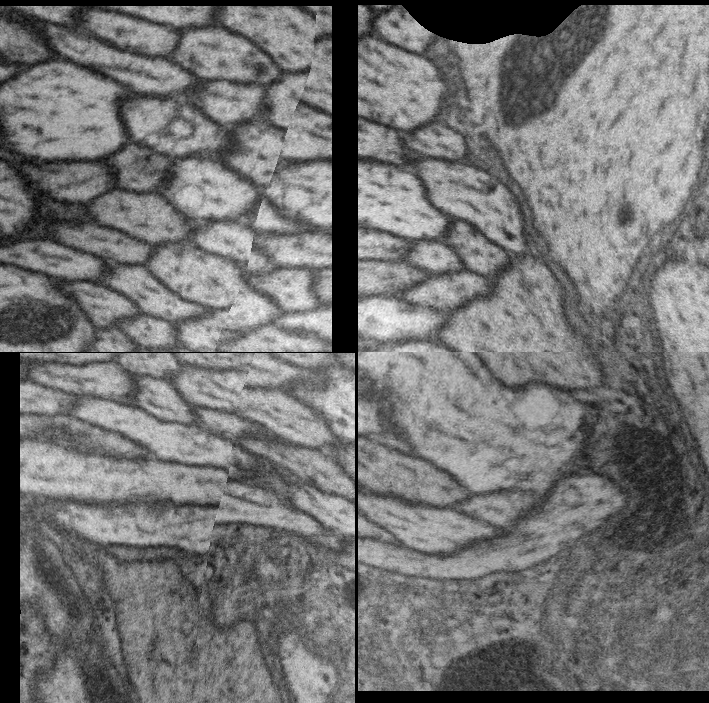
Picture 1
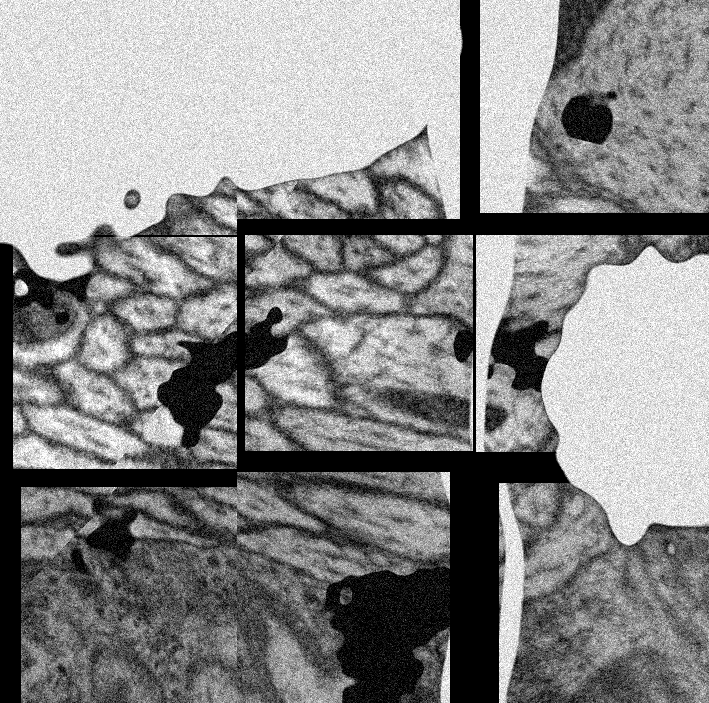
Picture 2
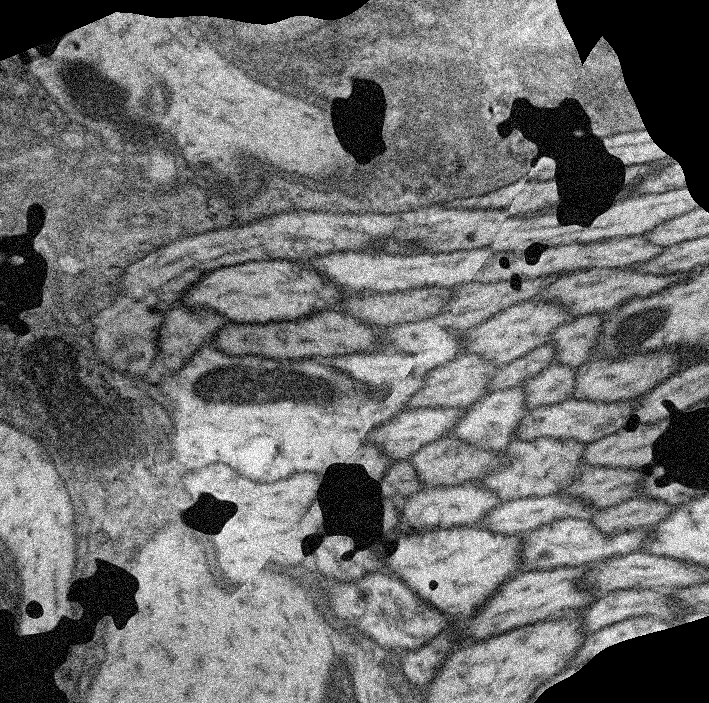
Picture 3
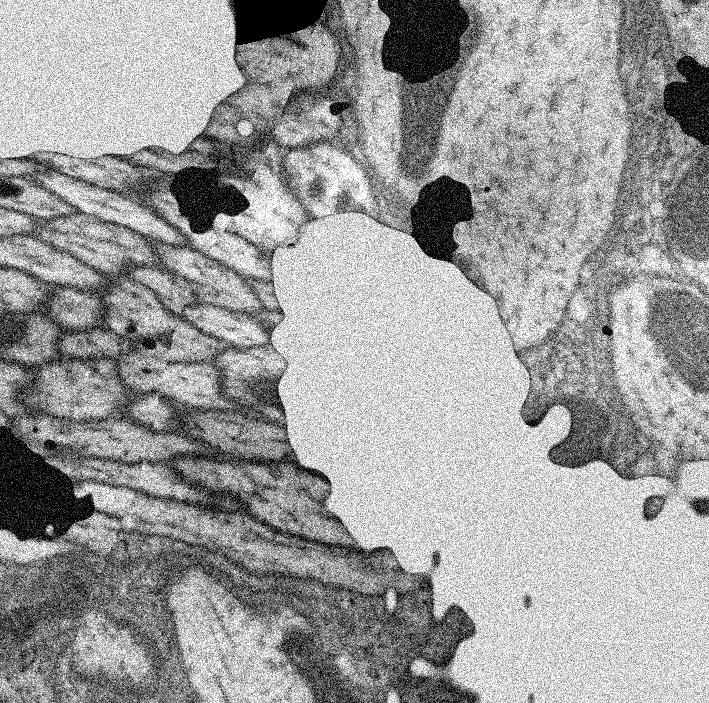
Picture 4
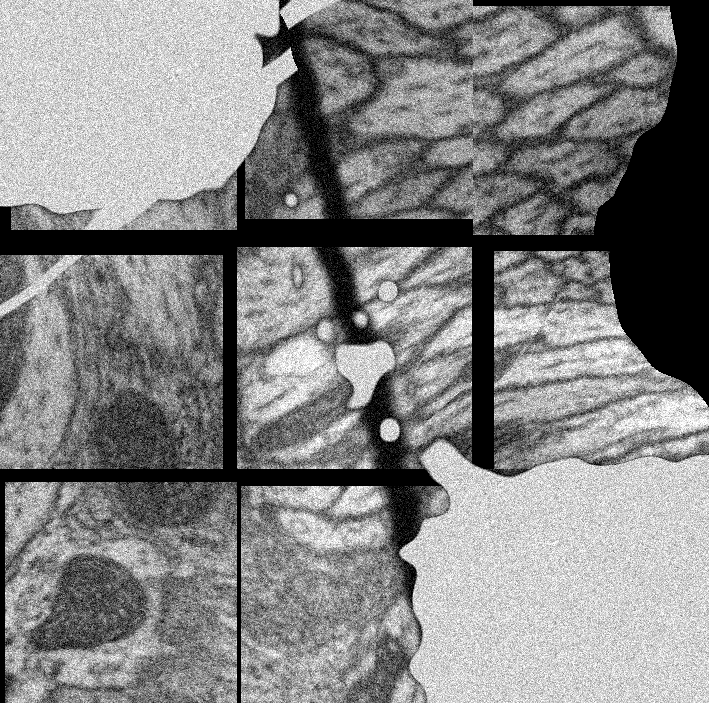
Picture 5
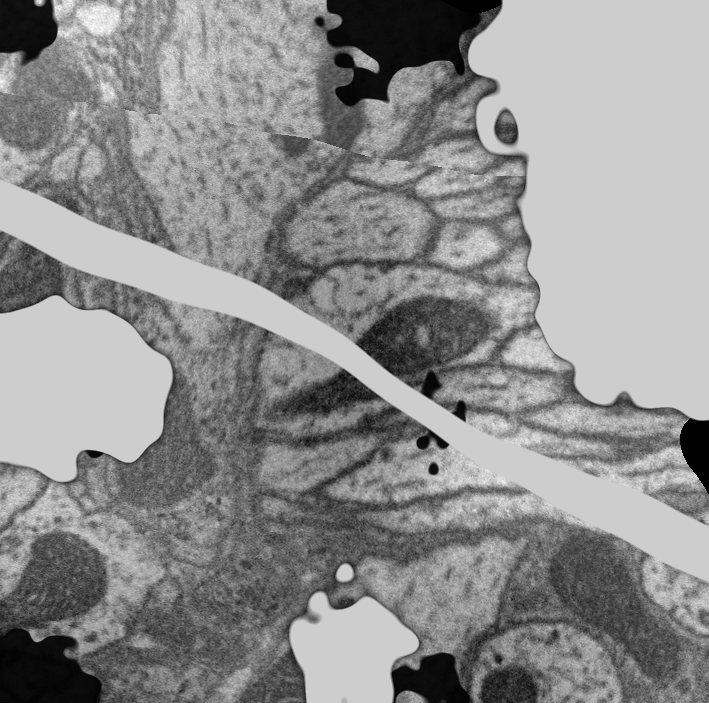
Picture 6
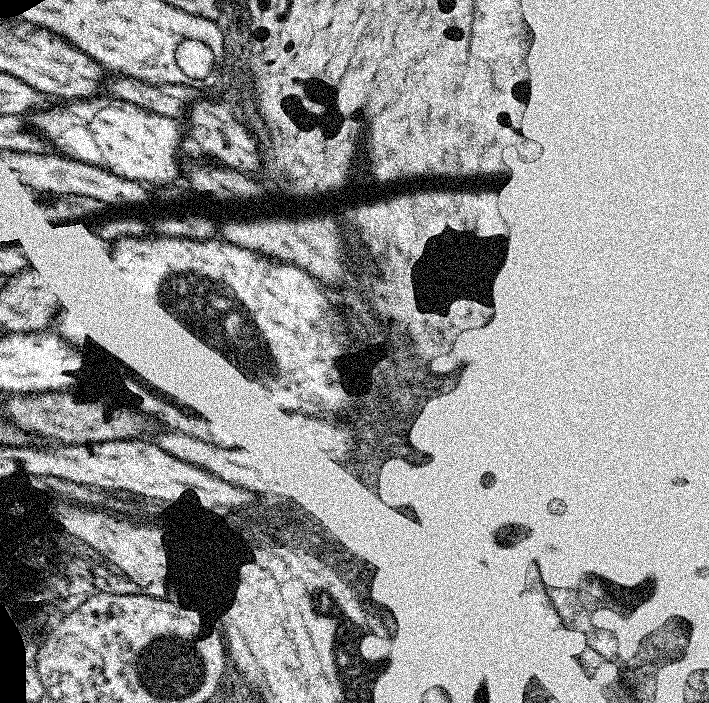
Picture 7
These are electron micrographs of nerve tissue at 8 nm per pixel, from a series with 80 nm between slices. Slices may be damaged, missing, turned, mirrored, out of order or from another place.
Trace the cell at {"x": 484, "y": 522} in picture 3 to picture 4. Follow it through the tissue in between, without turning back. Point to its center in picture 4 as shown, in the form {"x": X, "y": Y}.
{"x": 89, "y": 199}

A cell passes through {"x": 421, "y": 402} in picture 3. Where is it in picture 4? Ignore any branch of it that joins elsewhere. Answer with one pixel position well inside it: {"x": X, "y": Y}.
{"x": 156, "y": 366}

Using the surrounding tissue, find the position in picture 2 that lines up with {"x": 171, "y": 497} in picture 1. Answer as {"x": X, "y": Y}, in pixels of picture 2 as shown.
{"x": 168, "y": 496}

